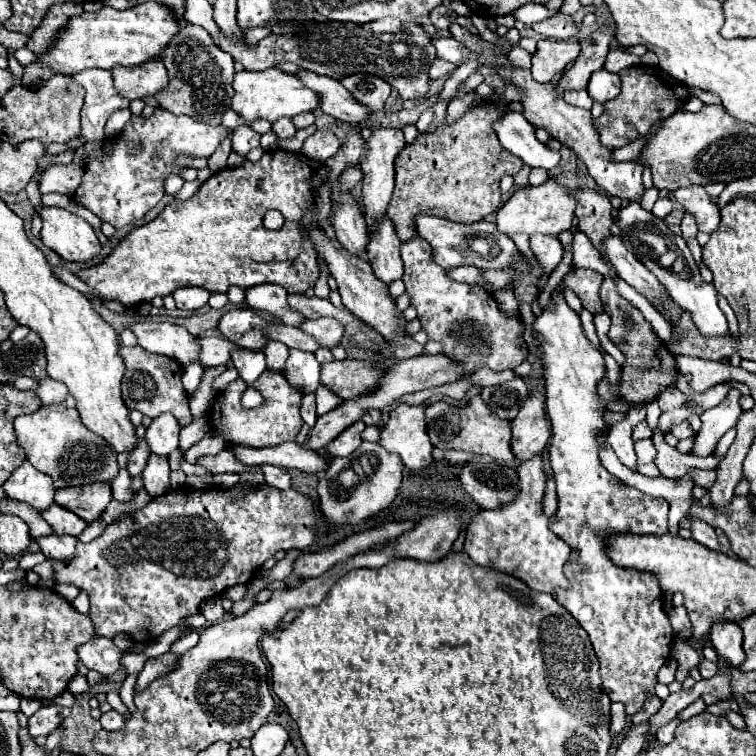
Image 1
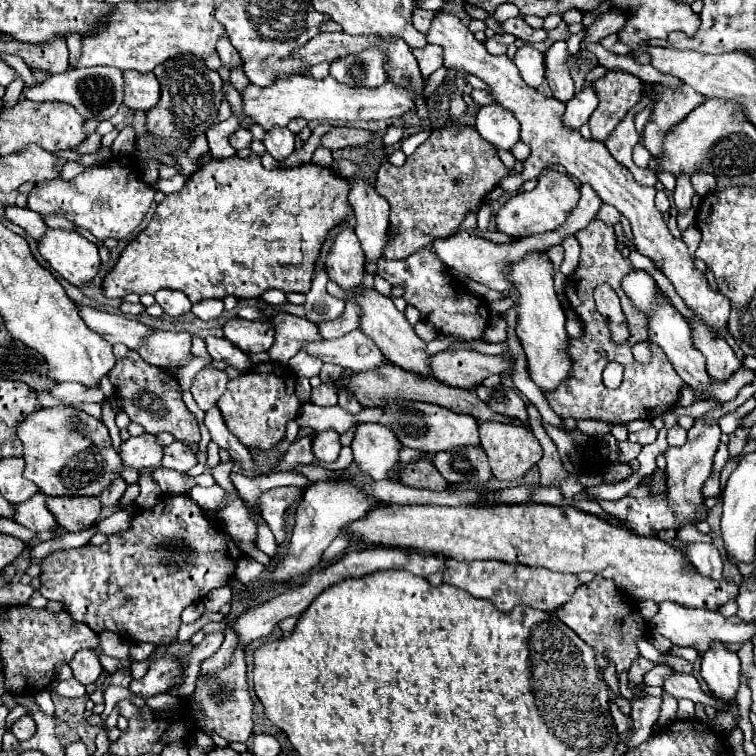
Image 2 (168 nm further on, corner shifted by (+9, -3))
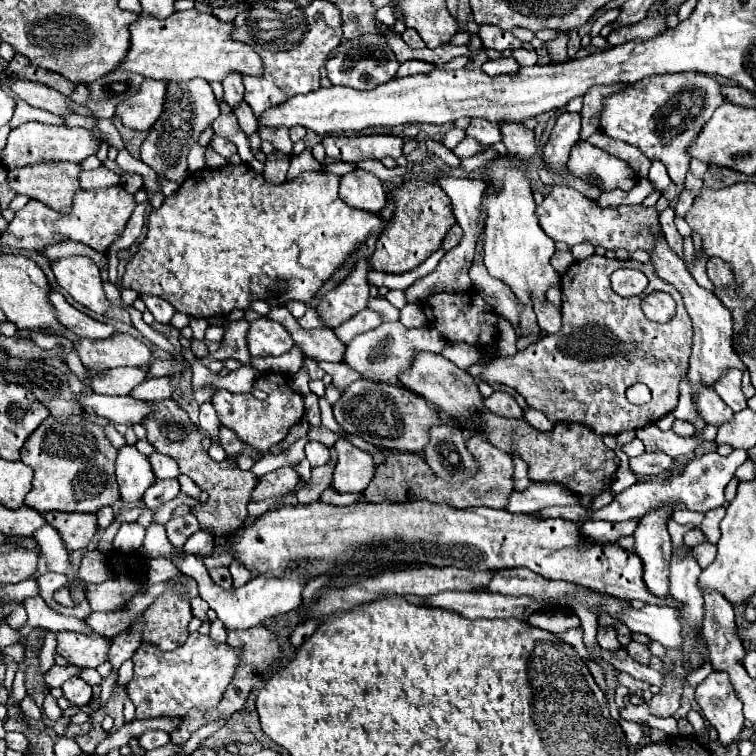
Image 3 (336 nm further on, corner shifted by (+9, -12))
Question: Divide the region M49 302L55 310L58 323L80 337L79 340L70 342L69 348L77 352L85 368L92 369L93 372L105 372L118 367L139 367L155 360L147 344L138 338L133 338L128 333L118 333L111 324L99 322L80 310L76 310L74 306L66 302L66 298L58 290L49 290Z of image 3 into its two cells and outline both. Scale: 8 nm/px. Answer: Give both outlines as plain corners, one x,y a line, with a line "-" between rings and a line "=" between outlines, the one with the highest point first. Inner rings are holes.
49,290
49,302
55,310
58,323
80,338
99,340
117,333
111,324
99,322
83,314
80,310
76,310
74,306
66,302
66,298
58,290
=
117,332
116,335
99,340
80,338
75,342
70,342
69,348
75,350
83,366
92,369
93,372
105,372
118,367
139,367
155,360
149,346
128,333

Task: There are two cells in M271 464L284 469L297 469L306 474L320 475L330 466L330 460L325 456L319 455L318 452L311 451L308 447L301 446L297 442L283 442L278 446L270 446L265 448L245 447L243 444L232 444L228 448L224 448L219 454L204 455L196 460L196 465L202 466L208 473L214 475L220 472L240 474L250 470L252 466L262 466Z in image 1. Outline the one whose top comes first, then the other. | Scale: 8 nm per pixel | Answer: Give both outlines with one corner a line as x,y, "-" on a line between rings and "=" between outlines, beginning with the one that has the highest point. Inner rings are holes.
294,441
265,448
245,447
243,444
232,444
229,447
235,457
249,467
271,464
278,468
297,469
309,475
320,475
330,466
328,458
=
230,447
224,448
219,454
204,455
196,460
196,465
202,466
208,473
214,475
220,472
240,474
250,470
250,467
243,464
235,457
235,453
231,451

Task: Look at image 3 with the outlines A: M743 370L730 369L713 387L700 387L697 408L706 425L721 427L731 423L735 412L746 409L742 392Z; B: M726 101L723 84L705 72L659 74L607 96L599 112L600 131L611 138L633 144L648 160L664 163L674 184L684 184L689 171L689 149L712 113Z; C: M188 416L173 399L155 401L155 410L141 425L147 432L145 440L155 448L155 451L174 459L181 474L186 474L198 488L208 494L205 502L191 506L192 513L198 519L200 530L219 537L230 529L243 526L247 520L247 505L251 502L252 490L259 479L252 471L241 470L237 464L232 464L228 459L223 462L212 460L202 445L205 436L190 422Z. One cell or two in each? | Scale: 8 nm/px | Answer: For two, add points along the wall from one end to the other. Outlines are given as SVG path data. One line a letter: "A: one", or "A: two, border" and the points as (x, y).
A: two, border (713, 387), (717, 395), (734, 412)
B: one
C: one

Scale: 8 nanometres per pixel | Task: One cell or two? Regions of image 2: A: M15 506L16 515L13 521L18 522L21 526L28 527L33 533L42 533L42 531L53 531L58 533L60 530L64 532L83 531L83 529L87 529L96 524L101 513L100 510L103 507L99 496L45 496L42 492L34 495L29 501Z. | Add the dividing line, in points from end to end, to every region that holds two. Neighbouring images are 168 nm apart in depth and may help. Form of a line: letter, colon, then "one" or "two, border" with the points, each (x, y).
A: two, border (45, 496), (45, 505), (57, 521), (60, 529)

